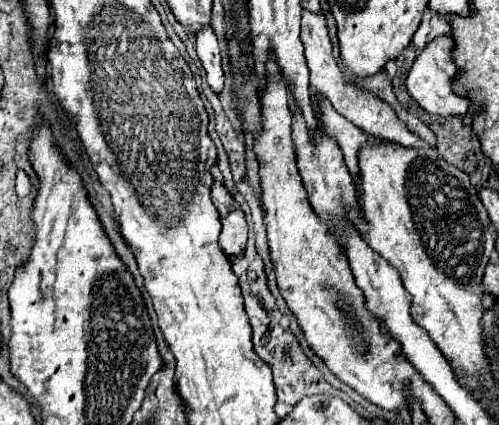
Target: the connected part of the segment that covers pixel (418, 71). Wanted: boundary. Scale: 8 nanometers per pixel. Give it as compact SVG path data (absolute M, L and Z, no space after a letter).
M449 35L435 37L433 41L429 41L427 47L417 55L415 63L411 65L405 83L407 93L417 101L417 105L433 115L465 115L469 109L469 99L455 95L451 89L451 81L457 71L451 59L451 49L453 49L453 39Z

